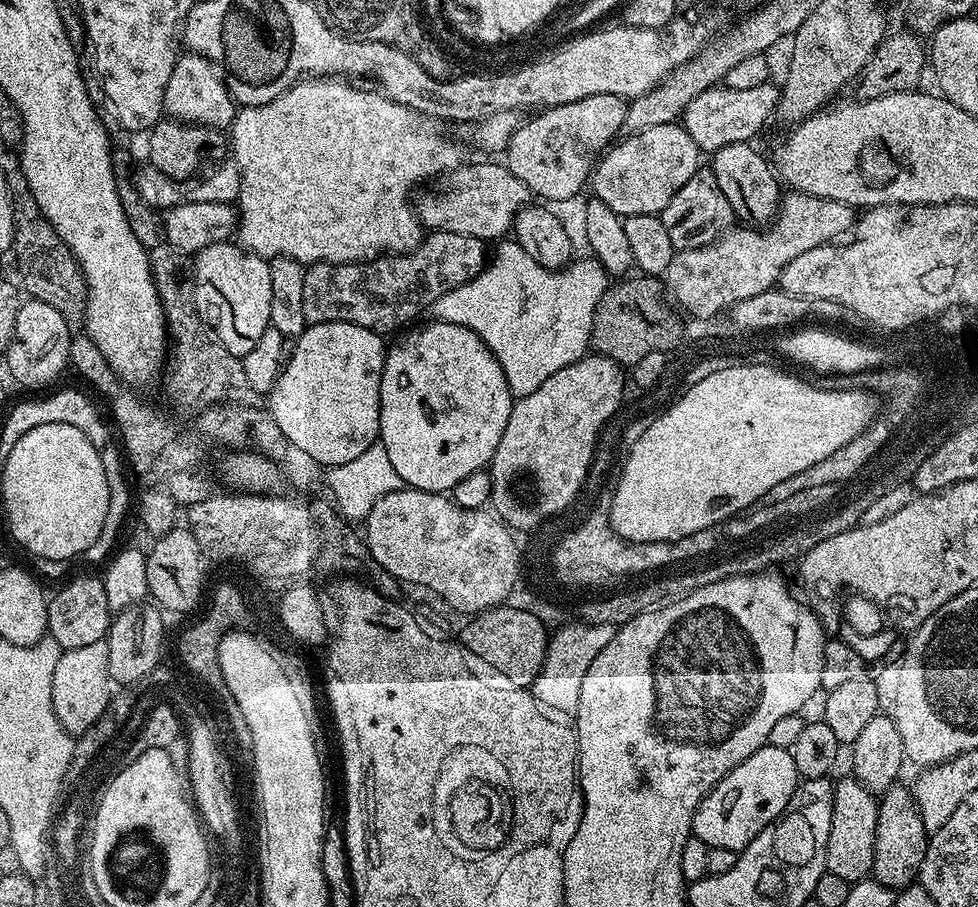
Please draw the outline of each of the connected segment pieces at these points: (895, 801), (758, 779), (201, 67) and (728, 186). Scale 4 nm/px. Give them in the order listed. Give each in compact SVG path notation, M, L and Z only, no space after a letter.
M897 782L891 784L887 790L878 796L878 822L874 830L874 862L872 863L872 876L882 886L893 890L903 890L919 877L922 858L926 858L929 832L922 826L922 814L918 814L918 806L912 797L911 787L907 783Z
M767 743L763 748L754 750L750 758L738 762L726 778L712 787L708 797L696 808L692 819L692 835L702 838L709 848L734 850L737 854L744 851L766 826L770 826L786 810L796 785L802 777L794 766L794 758L787 748L779 748Z
M188 52L177 59L170 74L164 95L164 110L171 119L183 120L185 124L205 124L208 128L228 130L232 127L238 105L228 91L221 69L197 52Z
M734 142L730 146L722 146L722 150L711 153L710 167L714 178L718 178L718 187L726 194L726 202L730 202L732 215L744 226L767 226L780 211L782 199L781 181L774 171L773 165L751 143Z

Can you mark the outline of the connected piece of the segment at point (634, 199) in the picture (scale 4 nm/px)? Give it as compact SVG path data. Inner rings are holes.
M679 123L650 126L650 130L624 136L601 155L590 177L590 188L596 191L593 192L595 199L606 202L621 218L634 214L659 216L670 198L674 198L701 167L700 159L699 146Z

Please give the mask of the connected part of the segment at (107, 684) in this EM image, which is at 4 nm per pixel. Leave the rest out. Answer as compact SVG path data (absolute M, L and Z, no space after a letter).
M107 639L93 642L90 646L82 646L73 652L61 651L58 666L54 666L52 701L54 714L58 714L58 722L66 731L79 734L87 728L96 728L100 710L102 707L110 706L110 698L114 691L109 666Z

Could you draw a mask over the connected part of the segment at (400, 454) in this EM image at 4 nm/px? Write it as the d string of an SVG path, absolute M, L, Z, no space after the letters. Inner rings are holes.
M433 319L431 323L425 328L409 327L403 335L396 338L401 338L401 340L396 340L393 344L391 341L390 347L385 351L382 382L380 383L380 434L378 440L384 445L386 454L390 454L390 463L394 465L394 470L398 470L398 478L402 478L405 486L417 488L423 492L448 494L451 493L454 486L458 486L458 482L462 482L462 478L470 478L470 474L487 469L491 465L494 450L498 450L498 442L502 442L502 430L506 430L506 422L510 422L510 410L514 397L498 358L494 358L492 349L486 346L486 342L482 338L478 338L478 334L474 330L466 330L466 326L461 324L451 324L438 319Z

